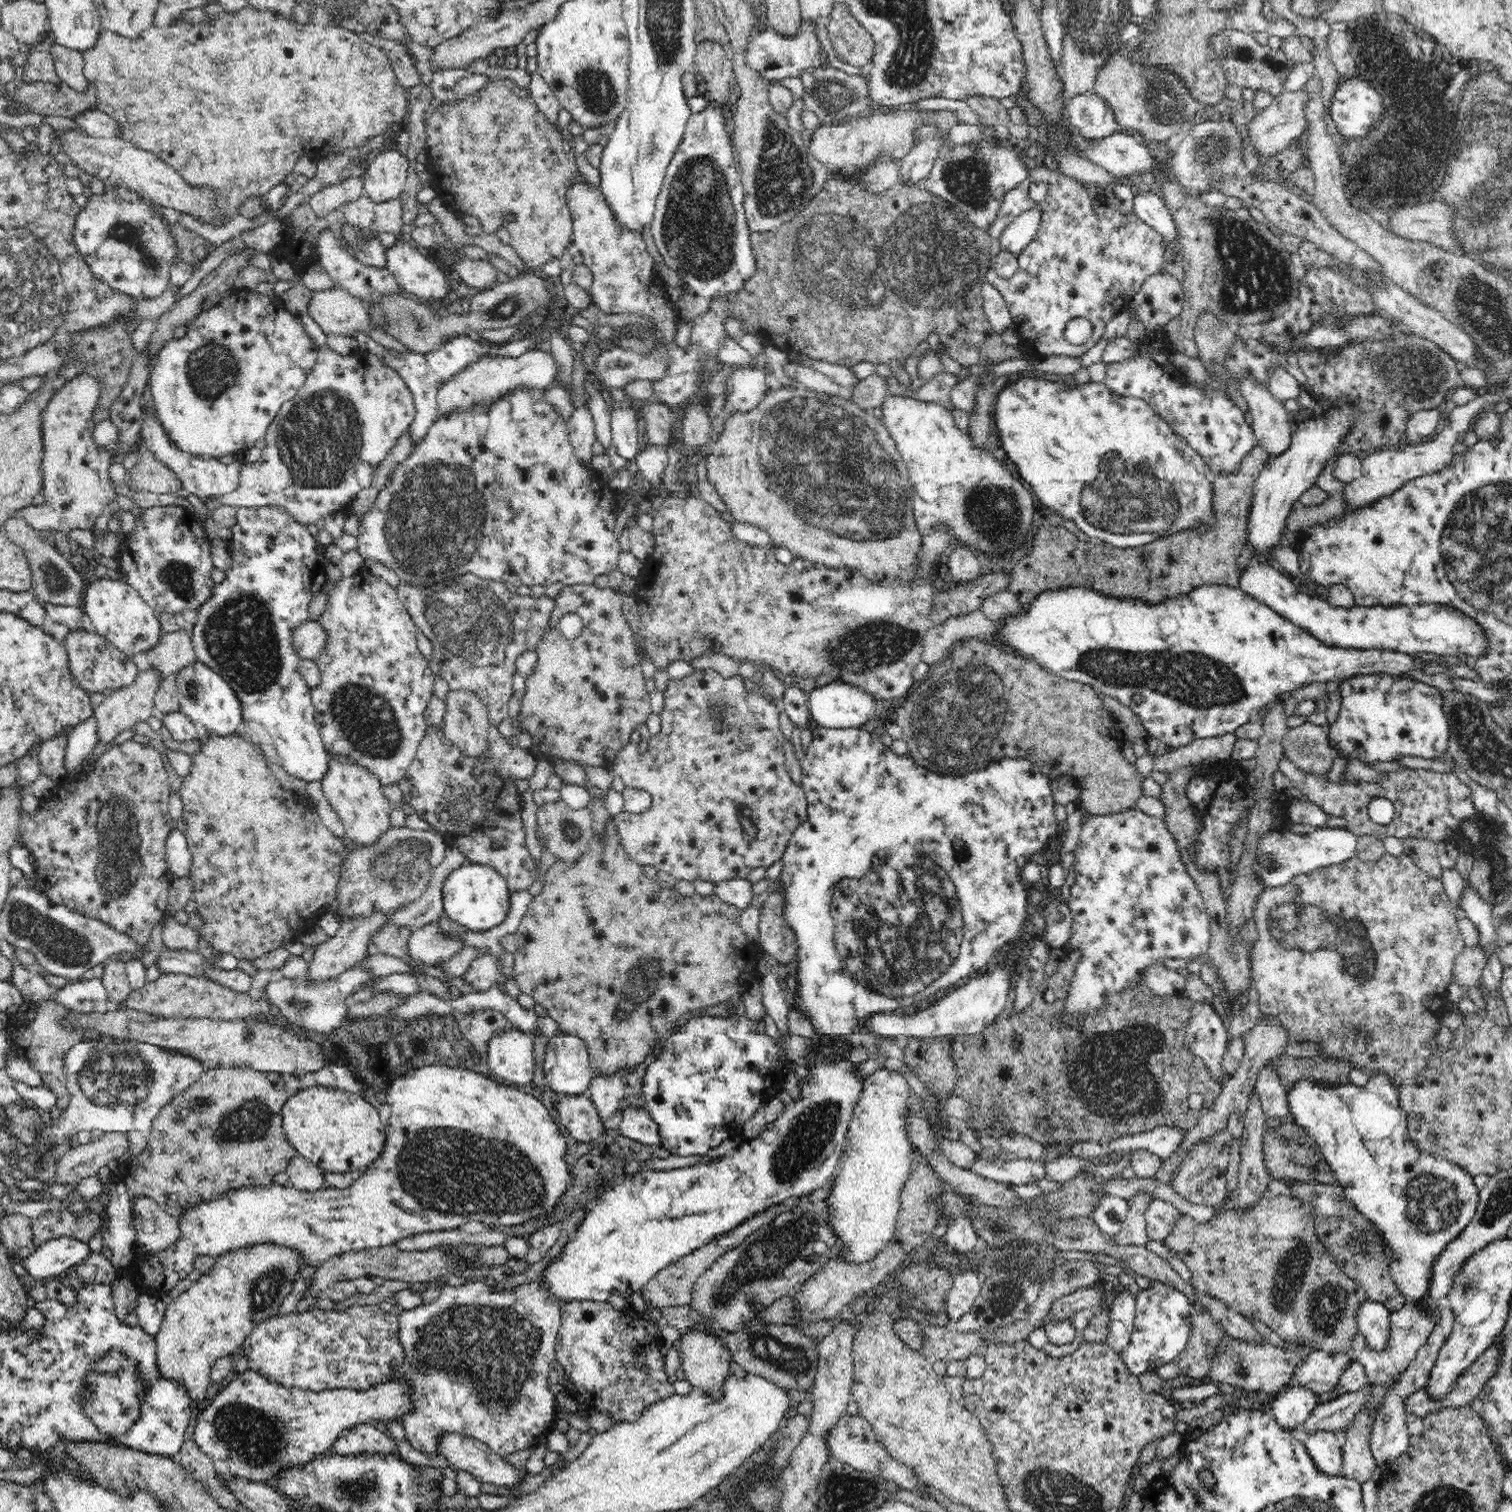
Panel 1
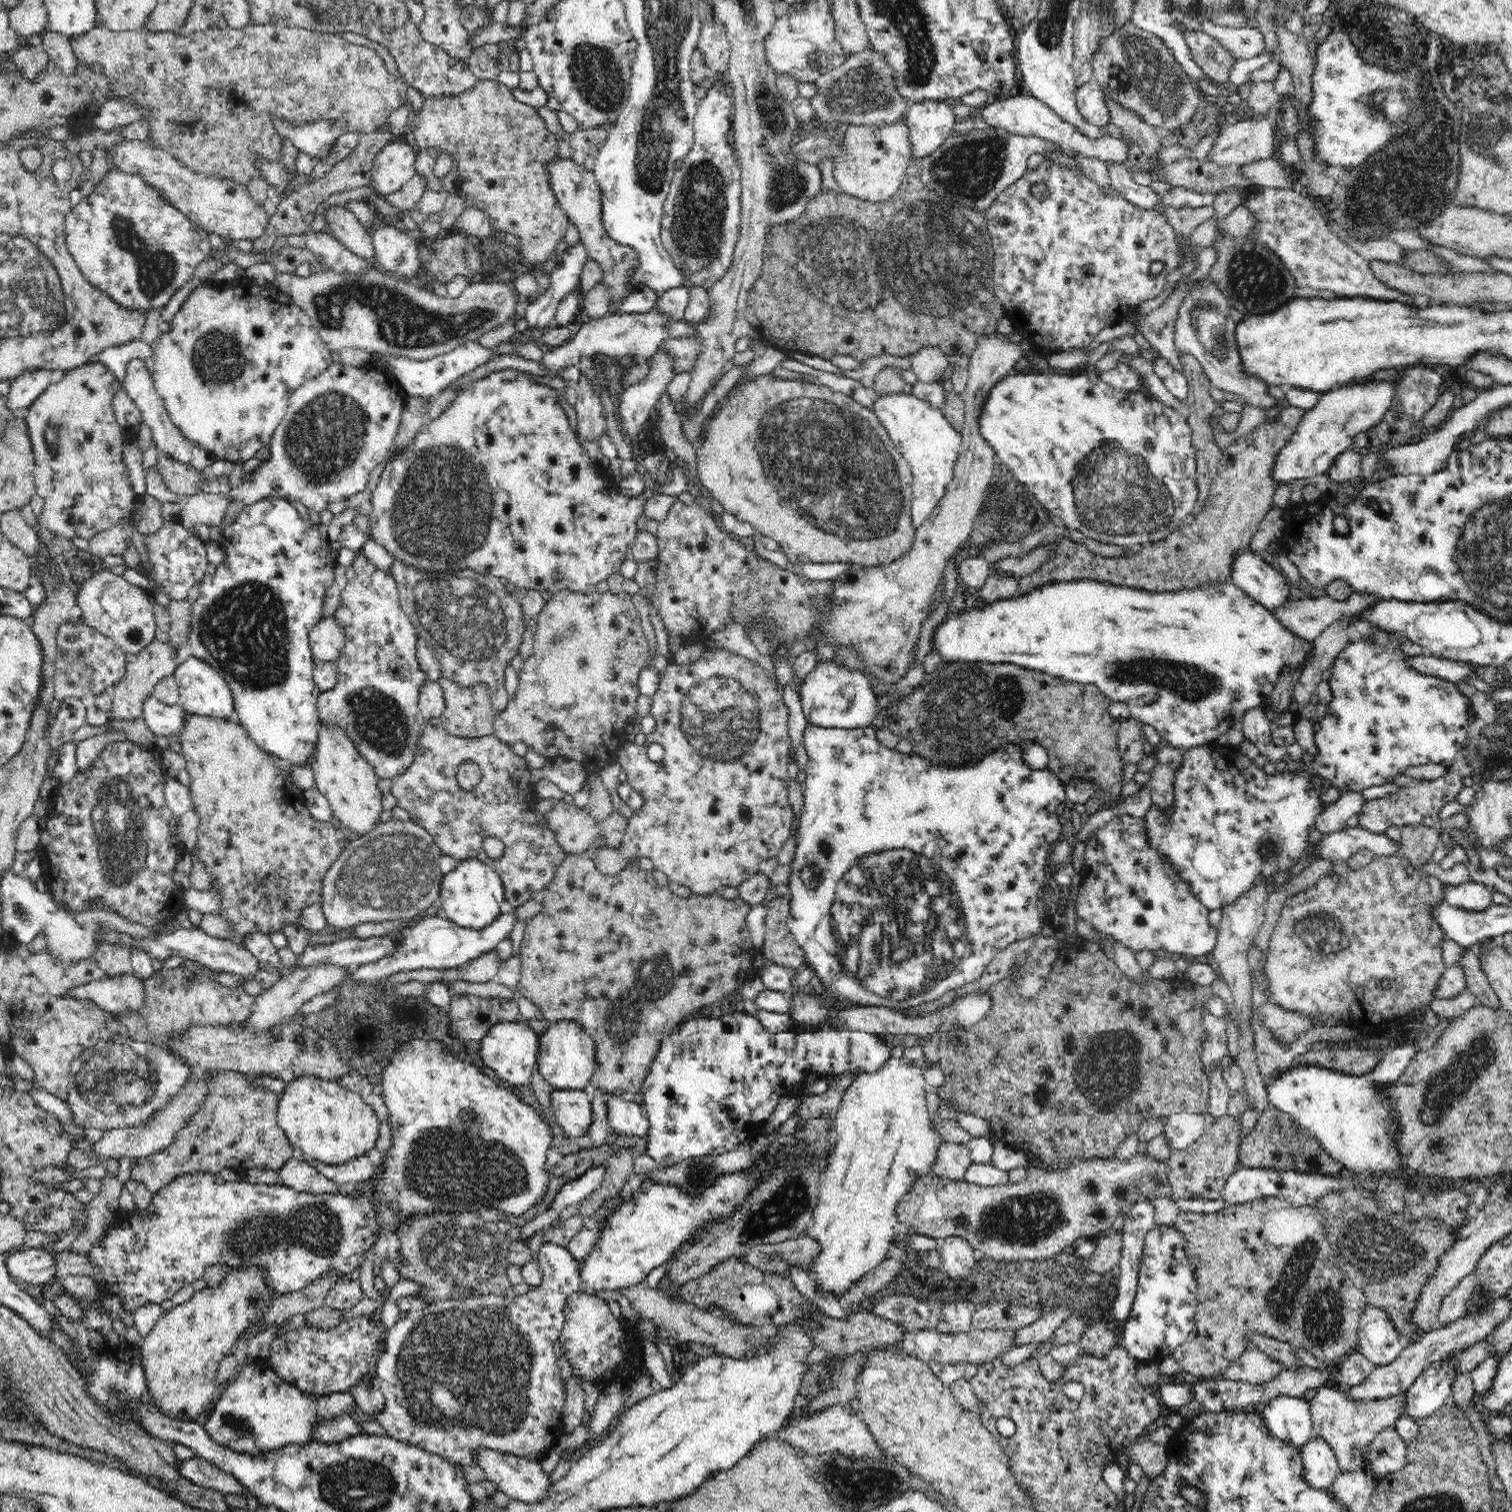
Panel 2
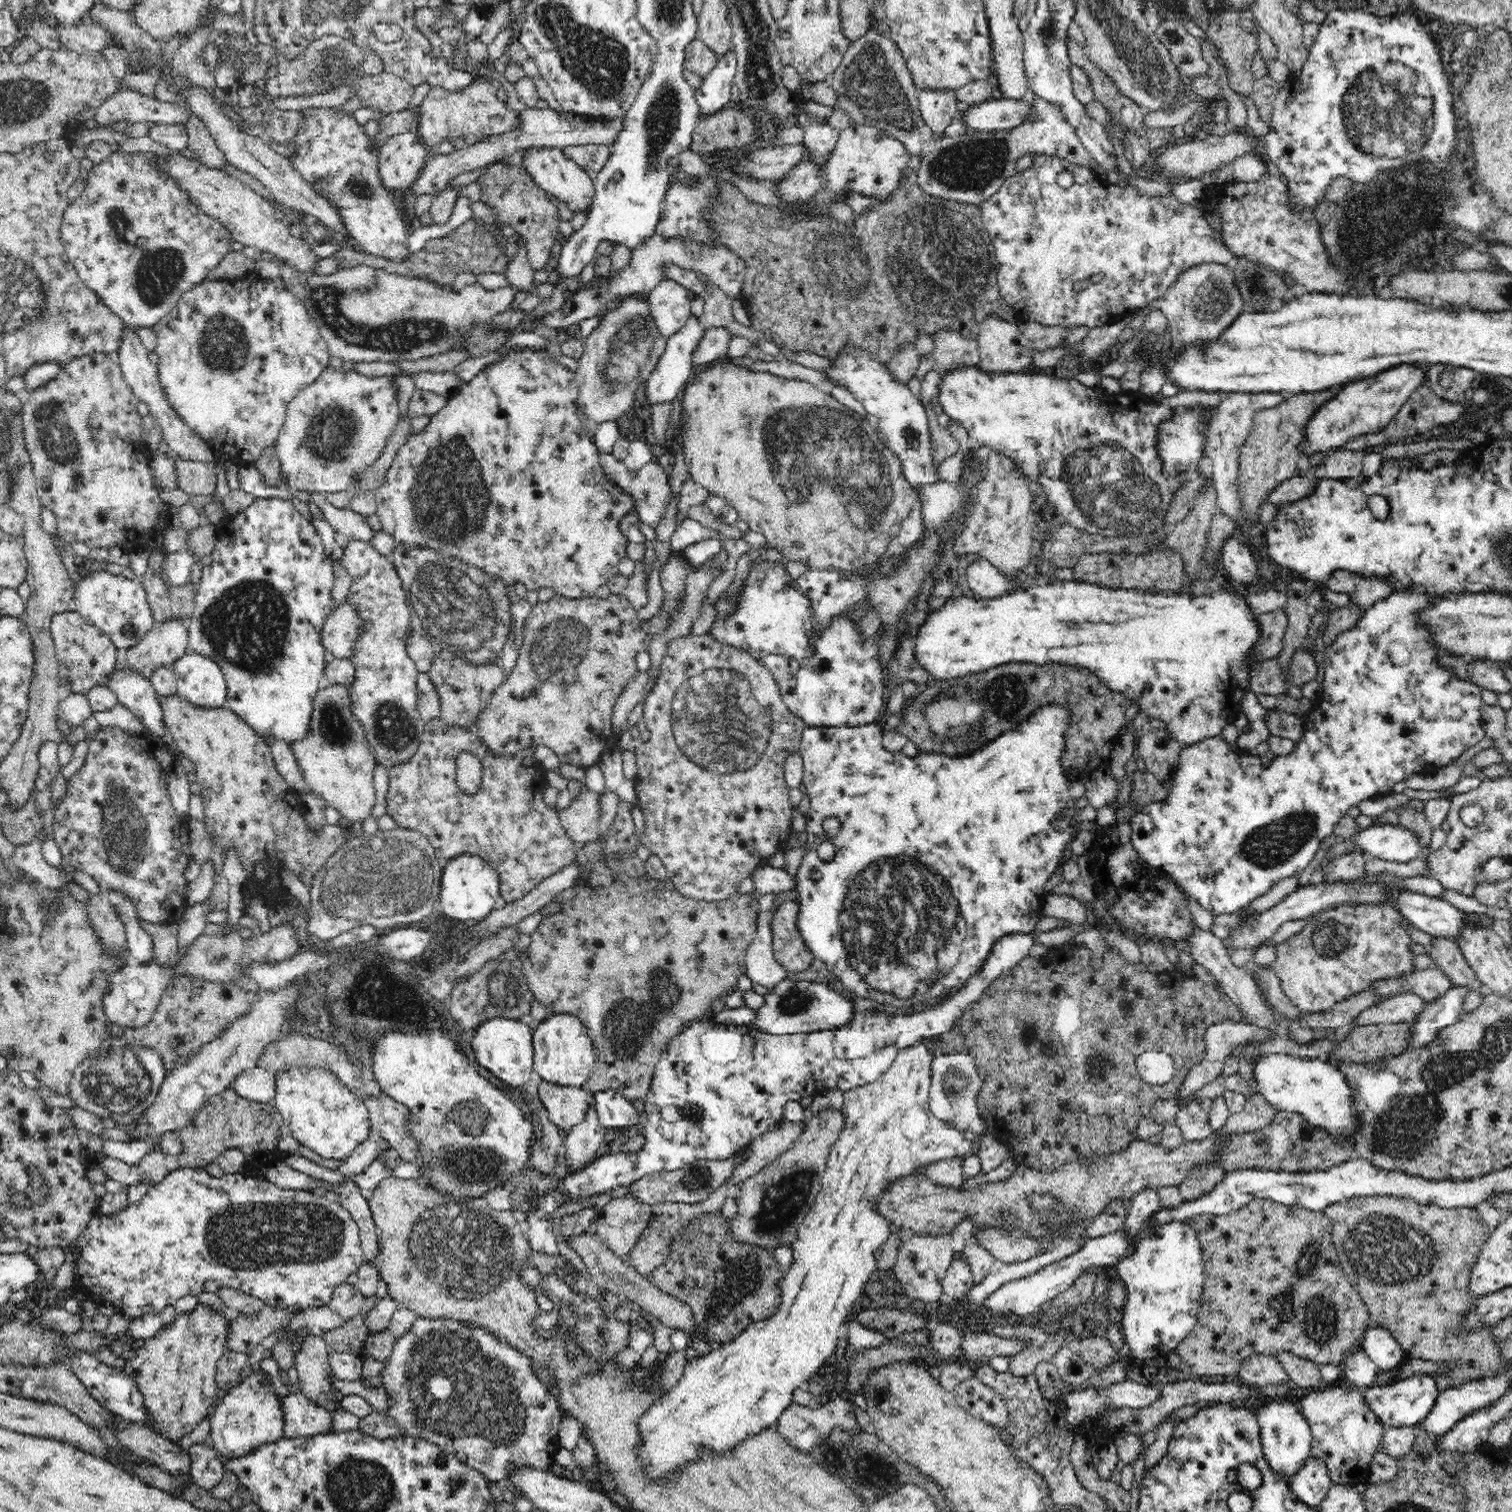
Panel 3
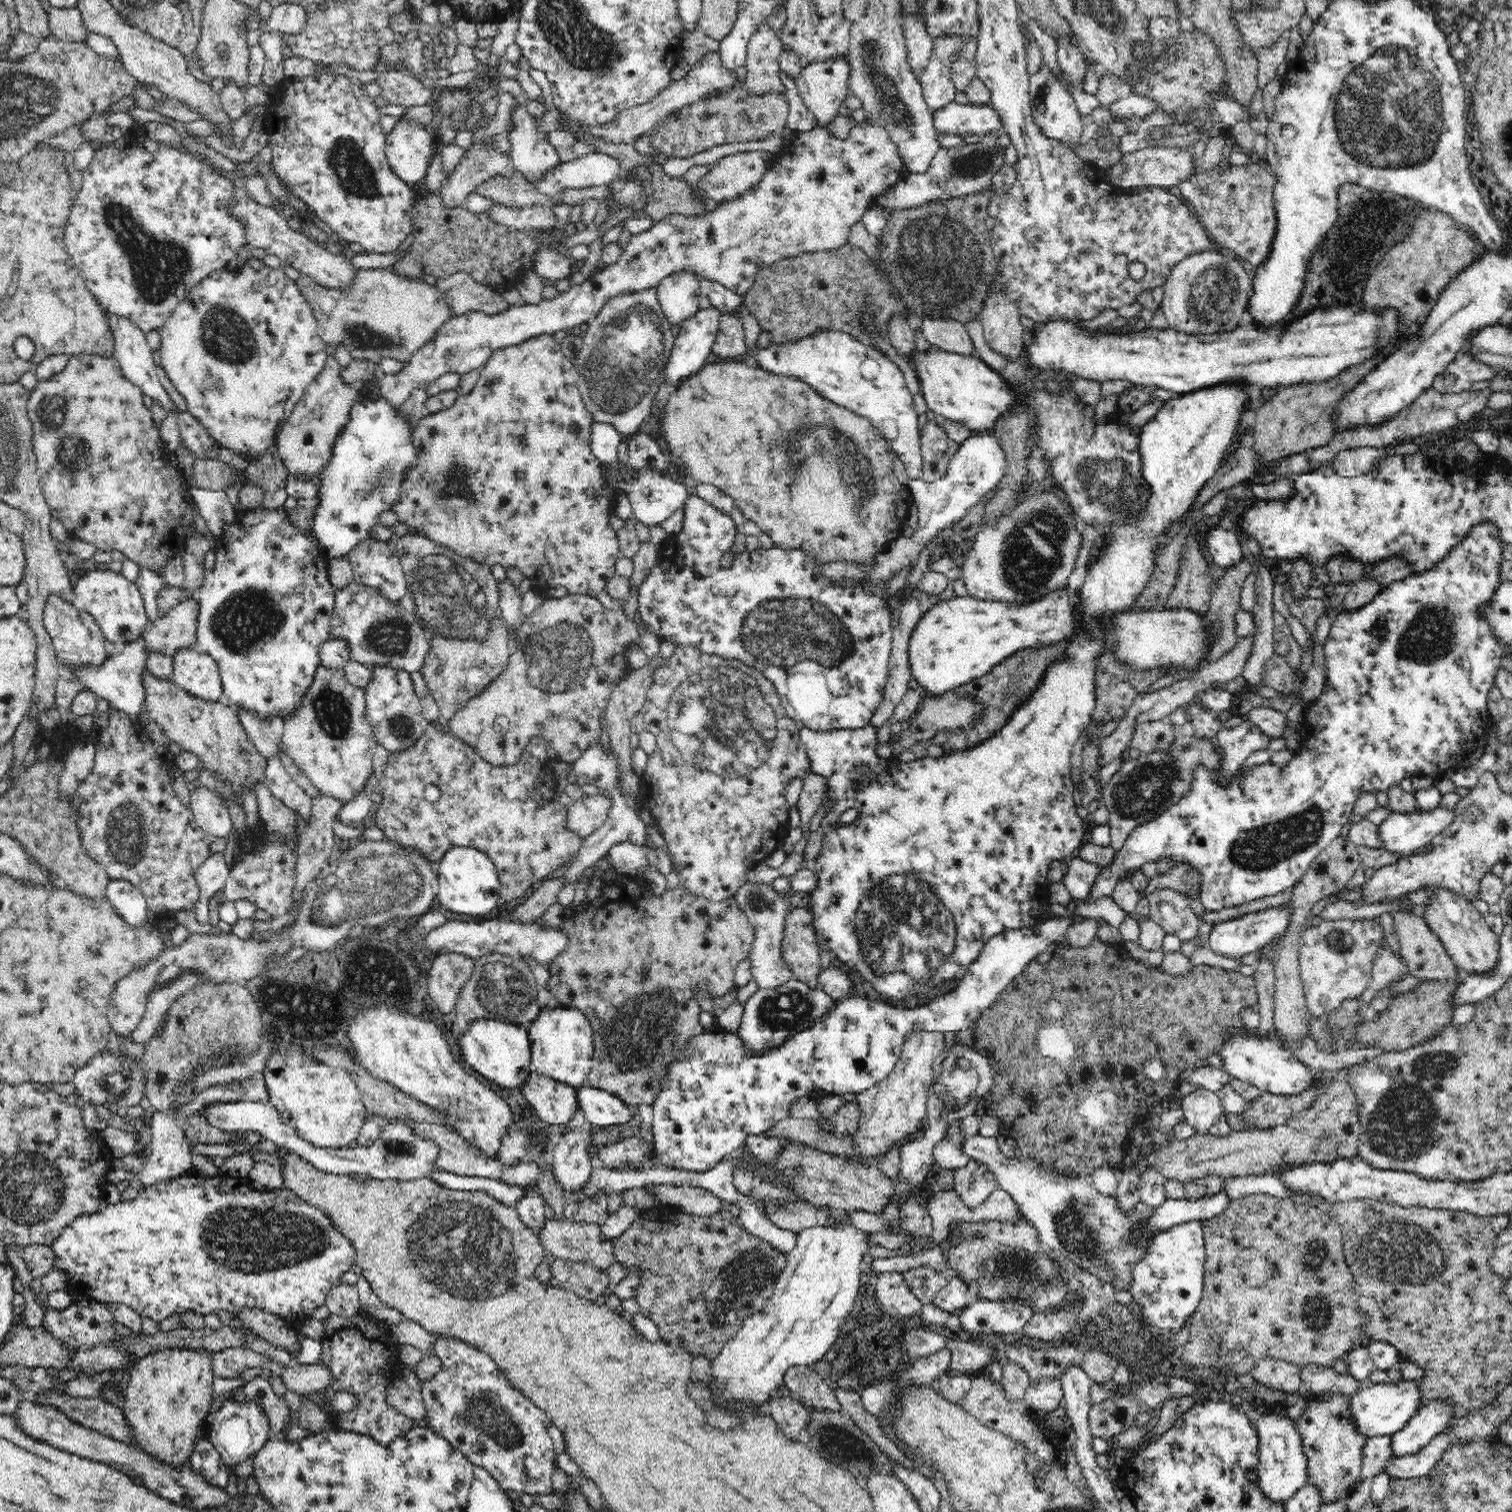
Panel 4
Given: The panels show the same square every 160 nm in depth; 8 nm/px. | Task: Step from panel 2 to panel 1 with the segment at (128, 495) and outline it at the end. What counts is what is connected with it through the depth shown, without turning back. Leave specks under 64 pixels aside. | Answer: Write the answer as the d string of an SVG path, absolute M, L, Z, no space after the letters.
M80 375L72 379L58 394L55 394L46 407L43 414L45 453L41 466L44 473L42 493L45 501L40 505L26 506L14 514L16 519L22 519L38 532L49 529L63 532L74 528L91 529L97 516L106 511L106 504L116 498L110 475L108 475L108 467L111 465L108 461L108 453L102 448L97 449L91 436L94 426L90 416L92 416L92 408L96 404L98 392L100 392L98 383L92 377Z

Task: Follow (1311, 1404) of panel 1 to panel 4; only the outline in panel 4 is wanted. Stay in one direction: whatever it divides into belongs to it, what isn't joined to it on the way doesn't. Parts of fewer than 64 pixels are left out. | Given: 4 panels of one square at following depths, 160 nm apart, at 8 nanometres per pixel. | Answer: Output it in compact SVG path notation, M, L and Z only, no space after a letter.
M1263 1411L1255 1425L1259 1434L1258 1475L1264 1494L1276 1501L1288 1501L1291 1494L1307 1484L1308 1457L1304 1441L1298 1430L1294 1413Z

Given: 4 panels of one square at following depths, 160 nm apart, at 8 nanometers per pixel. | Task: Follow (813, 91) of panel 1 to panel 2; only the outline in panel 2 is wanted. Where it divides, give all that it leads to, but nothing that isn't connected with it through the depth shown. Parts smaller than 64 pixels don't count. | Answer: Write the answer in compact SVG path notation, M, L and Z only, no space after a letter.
M872 49L846 57L841 67L822 74L813 81L816 95L810 98L816 119L827 122L837 122L846 125L878 125L883 121L903 121L909 104L898 95L888 64Z

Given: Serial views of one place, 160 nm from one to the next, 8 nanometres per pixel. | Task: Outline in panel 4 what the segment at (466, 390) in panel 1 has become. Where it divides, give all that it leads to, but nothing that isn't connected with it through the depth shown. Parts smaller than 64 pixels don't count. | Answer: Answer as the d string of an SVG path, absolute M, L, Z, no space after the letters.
M690 273L671 274L658 283L656 298L669 328L682 327L697 314L700 289Z

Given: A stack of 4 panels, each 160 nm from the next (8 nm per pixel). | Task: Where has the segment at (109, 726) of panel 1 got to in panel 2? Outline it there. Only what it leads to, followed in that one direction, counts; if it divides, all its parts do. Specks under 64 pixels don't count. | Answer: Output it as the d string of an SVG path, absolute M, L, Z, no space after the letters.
M154 640L148 648L136 655L132 662L128 662L124 680L120 681L110 691L112 694L112 706L107 712L109 720L122 723L142 718L144 703L153 694L155 686L163 678L172 675L177 669L176 658L175 650L169 646L167 640L165 642Z

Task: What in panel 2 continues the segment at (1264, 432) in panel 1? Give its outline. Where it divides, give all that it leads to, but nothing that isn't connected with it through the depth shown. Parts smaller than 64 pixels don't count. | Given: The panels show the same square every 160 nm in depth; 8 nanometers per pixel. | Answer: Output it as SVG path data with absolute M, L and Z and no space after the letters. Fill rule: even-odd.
M1201 282L1180 305L1180 316L1173 334L1175 346L1191 352L1197 358L1212 386L1237 394L1238 400L1262 410L1264 414L1270 414L1272 410L1278 410L1278 398L1270 394L1272 384L1245 368L1236 338L1237 324L1229 317L1229 307L1230 303L1222 291L1216 289L1216 285ZM1196 304L1200 304L1197 308L1204 315L1198 317L1199 314L1192 314L1199 313Z

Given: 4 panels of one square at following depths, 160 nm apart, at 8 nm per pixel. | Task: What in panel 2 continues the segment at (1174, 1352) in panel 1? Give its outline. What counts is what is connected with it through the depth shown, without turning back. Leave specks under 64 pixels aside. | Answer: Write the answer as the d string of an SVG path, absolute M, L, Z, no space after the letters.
M1154 1226L1145 1234L1144 1242L1132 1316L1126 1323L1123 1337L1116 1338L1115 1344L1124 1347L1138 1364L1159 1365L1186 1342L1193 1330L1198 1303L1196 1282L1182 1249L1182 1235L1174 1227Z

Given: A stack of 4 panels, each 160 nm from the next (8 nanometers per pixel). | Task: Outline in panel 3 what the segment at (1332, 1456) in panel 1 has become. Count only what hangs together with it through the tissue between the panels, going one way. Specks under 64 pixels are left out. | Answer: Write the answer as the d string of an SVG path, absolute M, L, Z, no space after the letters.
M1308 1454L1306 1460L1298 1466L1297 1472L1291 1476L1292 1491L1298 1494L1300 1501L1308 1506L1319 1506L1333 1486L1325 1459L1317 1454Z

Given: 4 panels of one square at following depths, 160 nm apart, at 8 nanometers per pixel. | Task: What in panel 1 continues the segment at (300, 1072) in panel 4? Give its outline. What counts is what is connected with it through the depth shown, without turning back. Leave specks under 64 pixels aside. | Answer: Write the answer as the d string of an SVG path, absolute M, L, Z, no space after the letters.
M315 1086L291 1095L283 1108L283 1128L288 1143L297 1150L298 1156L316 1165L324 1174L358 1173L360 1176L374 1172L388 1142L388 1127L382 1124L378 1110L364 1097L334 1087Z

